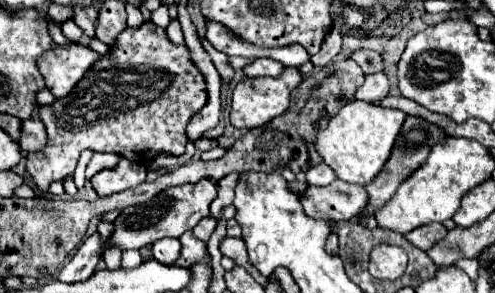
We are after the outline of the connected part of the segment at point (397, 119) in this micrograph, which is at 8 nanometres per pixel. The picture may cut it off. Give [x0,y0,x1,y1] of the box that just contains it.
[315,100,405,184]

